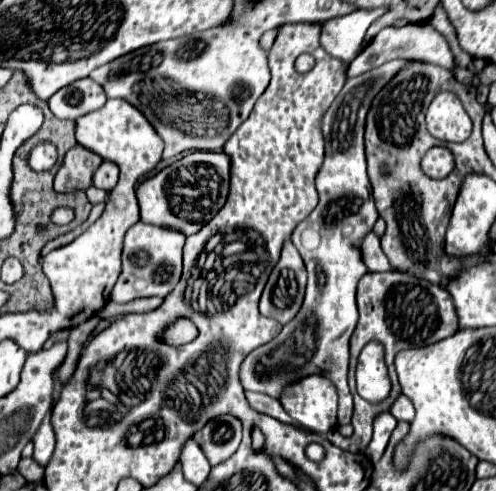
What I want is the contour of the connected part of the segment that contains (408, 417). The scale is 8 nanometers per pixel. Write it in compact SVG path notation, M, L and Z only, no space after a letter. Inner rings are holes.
M400 395L391 406L391 414L398 421L407 421L407 423L411 423L411 421L415 419L415 407L413 407L413 403L411 403L409 397Z

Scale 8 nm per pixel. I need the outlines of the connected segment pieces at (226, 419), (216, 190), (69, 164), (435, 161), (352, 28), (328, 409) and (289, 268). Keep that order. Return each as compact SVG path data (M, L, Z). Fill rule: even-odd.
M219 415L211 419L195 435L195 441L209 457L211 465L219 465L235 453L241 443L241 421L233 415Z
M195 151L185 155L181 161L161 169L157 175L145 179L137 187L141 221L159 227L169 227L185 235L197 233L225 205L229 195L229 173L231 159L223 151Z
M81 145L69 149L63 157L63 165L55 175L55 191L69 193L77 189L87 189L91 185L93 171L101 165L101 157Z
M435 147L435 149L431 149L431 151L423 157L421 165L423 165L423 171L425 171L429 177L445 177L445 175L453 169L455 161L453 161L449 149L445 149L445 147Z
M359 9L349 15L319 21L323 49L333 57L351 63L357 57L365 31L383 13L385 9Z
M311 375L287 387L281 405L291 419L315 433L325 435L337 427L337 393L333 385L325 385L325 377Z
M291 241L285 243L281 251L281 259L275 265L269 281L263 289L259 311L265 317L287 325L301 309L303 295L307 285L307 271L299 251Z

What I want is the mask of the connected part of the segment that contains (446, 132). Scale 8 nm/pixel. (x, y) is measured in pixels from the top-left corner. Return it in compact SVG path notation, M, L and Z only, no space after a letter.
M441 93L427 111L427 129L441 141L465 141L471 135L471 119L453 93Z

